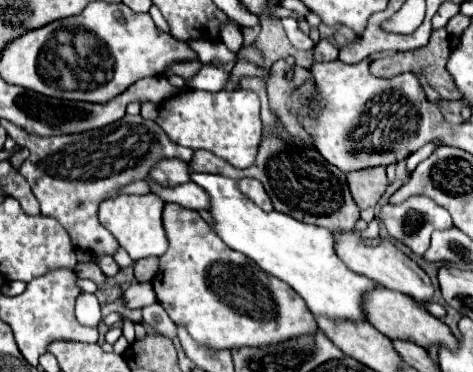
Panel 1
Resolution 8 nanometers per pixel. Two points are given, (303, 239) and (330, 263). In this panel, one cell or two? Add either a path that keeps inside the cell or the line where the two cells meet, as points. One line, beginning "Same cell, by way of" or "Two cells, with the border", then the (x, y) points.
Same cell, by way of (322, 261)

